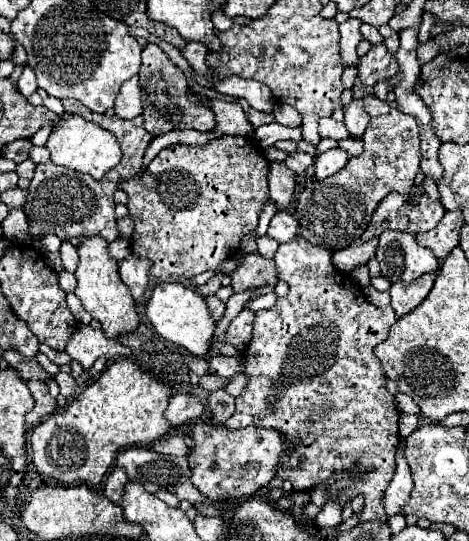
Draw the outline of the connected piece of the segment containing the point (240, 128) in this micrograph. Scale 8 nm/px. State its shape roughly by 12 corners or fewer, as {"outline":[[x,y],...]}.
{"outline":[[207,99],[216,129],[190,135],[204,145],[220,135],[252,135],[254,127],[238,103]]}

